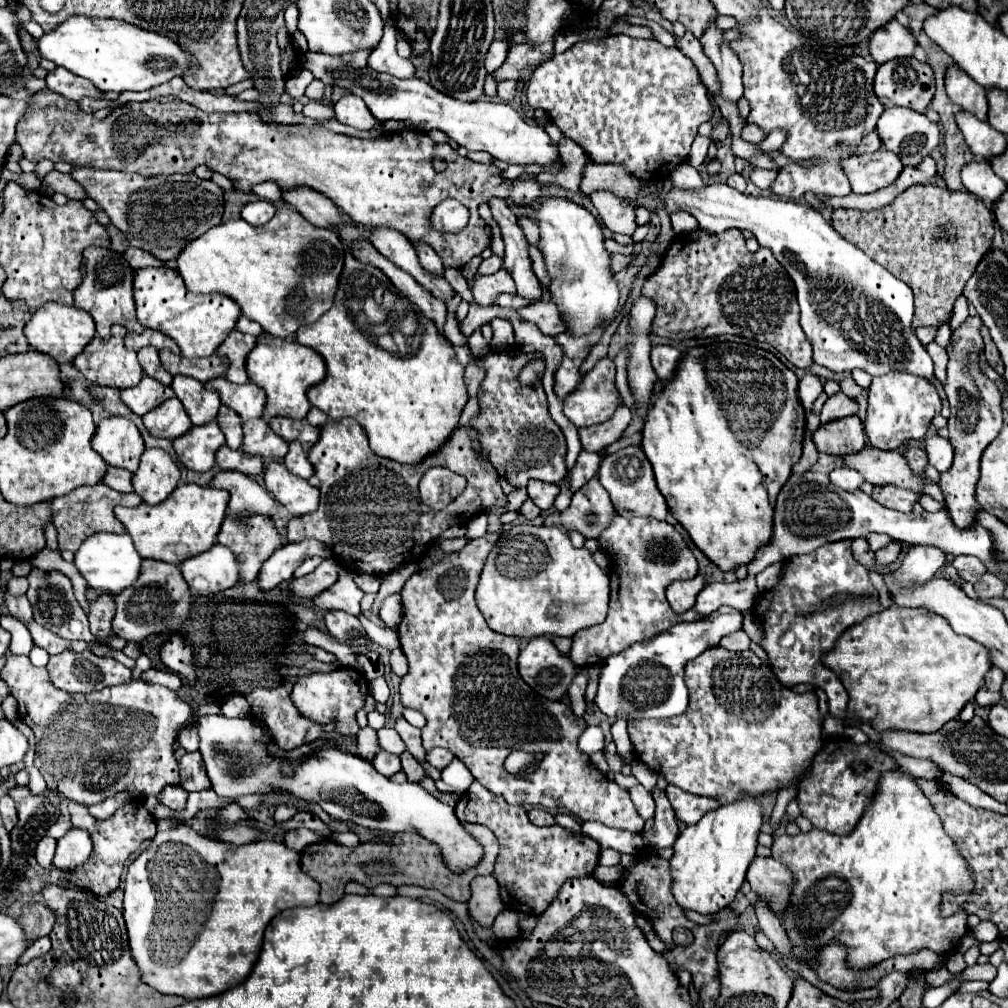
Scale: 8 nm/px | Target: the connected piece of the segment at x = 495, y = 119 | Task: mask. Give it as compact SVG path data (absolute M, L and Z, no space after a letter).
M304 54L304 68L308 68L314 78L324 84L338 84L354 94L358 94L370 112L378 120L404 120L408 126L414 126L420 132L428 132L432 128L442 130L456 144L466 146L468 150L484 150L494 158L508 164L552 164L558 160L558 148L550 142L546 130L536 124L528 124L510 104L492 102L492 100L476 100L476 102L460 102L452 96L446 96L432 88L422 78L398 80L390 74L374 72L372 68L348 70L348 66L338 56L328 54Z

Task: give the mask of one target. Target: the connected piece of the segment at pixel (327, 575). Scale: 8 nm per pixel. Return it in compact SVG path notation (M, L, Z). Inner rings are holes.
M324 560L312 574L302 576L302 578L294 578L290 588L298 596L318 596L320 592L328 590L336 580L338 580L336 564L330 560Z

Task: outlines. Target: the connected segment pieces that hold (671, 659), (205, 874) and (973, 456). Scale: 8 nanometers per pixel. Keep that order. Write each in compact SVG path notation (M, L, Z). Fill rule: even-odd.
M720 608L712 612L706 620L698 622L680 622L672 626L670 630L662 632L660 636L654 636L652 640L644 640L640 644L634 644L632 648L626 648L624 652L610 656L600 674L598 682L598 694L596 694L596 706L610 718L654 718L654 720L666 720L672 716L680 716L688 708L688 688L684 684L684 666L688 660L696 658L708 648L718 646L720 638L736 632L742 628L744 612L736 608ZM652 664L660 664L668 668L668 672L658 672L658 668L652 668Z
M158 820L158 834L152 838L152 842L148 844L148 848L144 852L138 854L138 858L128 866L126 872L126 880L124 880L124 920L126 920L126 928L128 928L128 940L130 940L130 950L132 956L142 972L142 978L148 986L152 986L154 990L162 992L162 994L176 994L176 996L184 996L186 1000L196 1000L196 998L208 998L208 996L216 996L224 990L230 990L232 986L238 986L252 970L260 948L262 948L262 936L264 936L264 928L268 926L268 922L286 908L296 908L296 906L314 906L318 904L318 892L320 886L316 880L312 880L302 868L300 868L300 852L292 852L288 846L278 844L274 840L256 840L256 842L248 842L242 846L234 846L210 836L204 836L200 832L194 832L190 826L180 824L178 828L172 828L176 820ZM190 884L212 884L212 892L208 888L200 888L194 890Z
M970 316L960 328L952 332L950 344L948 344L948 378L946 378L946 398L950 402L950 418L948 418L948 432L950 432L950 442L954 446L954 464L948 472L940 476L940 490L944 492L946 498L946 508L952 516L952 520L960 526L966 528L974 522L976 510L980 504L976 502L976 482L978 482L978 466L980 466L980 456L984 448L998 436L1002 428L1002 392L1000 388L982 372L978 358L980 358L980 326L982 320L978 316ZM976 352L976 366L978 366L978 382L972 378L970 372L970 354Z

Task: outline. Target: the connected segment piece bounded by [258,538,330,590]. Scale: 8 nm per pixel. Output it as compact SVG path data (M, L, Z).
M304 538L302 542L288 542L276 550L262 566L258 582L262 590L278 586L282 580L292 578L294 570L310 556L330 556L330 548L316 538Z

